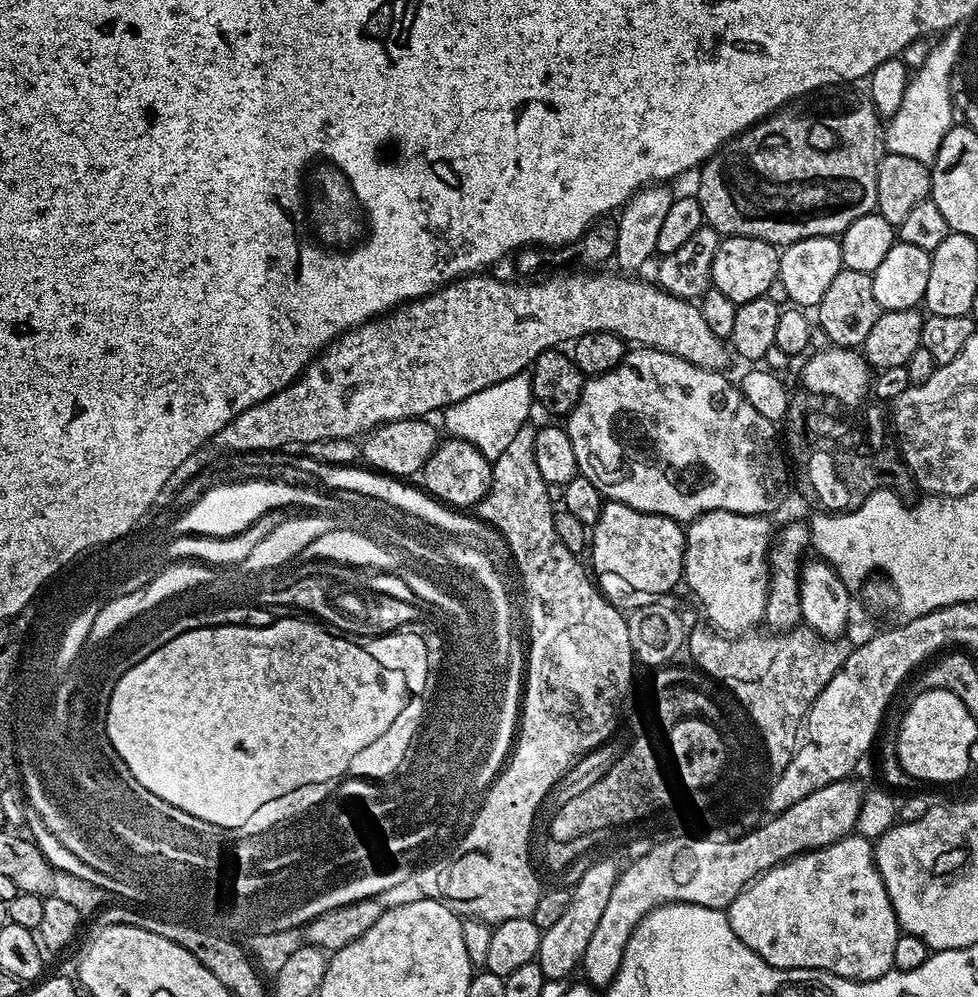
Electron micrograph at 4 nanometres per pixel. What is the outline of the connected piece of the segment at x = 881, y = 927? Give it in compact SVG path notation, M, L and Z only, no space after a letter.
M853 834L843 836L842 839L827 844L824 848L813 848L811 852L801 852L799 856L786 861L785 864L774 866L770 871L761 874L757 880L753 880L734 898L734 902L726 909L726 915L730 922L730 930L738 934L758 958L762 958L770 966L775 968L813 968L814 970L826 970L838 974L847 980L877 980L894 968L894 946L901 936L900 924L894 914L894 906L890 902L890 894L886 894L886 886L882 882L882 874L876 865L876 853L873 841L864 836Z

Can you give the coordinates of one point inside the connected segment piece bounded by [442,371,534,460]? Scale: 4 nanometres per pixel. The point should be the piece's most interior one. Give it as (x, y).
(489, 419)

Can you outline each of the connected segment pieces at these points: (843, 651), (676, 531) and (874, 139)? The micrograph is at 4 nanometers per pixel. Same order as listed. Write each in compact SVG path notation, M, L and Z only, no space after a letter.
M797 626L792 629L791 632L778 632L775 634L767 634L768 636L756 636L757 634L740 634L733 638L728 634L721 634L716 630L707 630L708 632L703 632L702 629L696 628L687 633L686 636L686 652L687 655L692 655L692 660L705 672L708 676L713 676L714 679L720 680L723 687L734 690L739 693L739 697L742 698L742 703L747 705L751 709L752 715L756 722L758 722L759 728L763 729L763 737L767 739L766 745L762 748L771 748L772 760L776 766L782 766L783 768L788 765L792 753L796 750L796 745L798 743L798 733L801 731L802 725L804 723L805 716L808 715L810 706L818 698L818 694L822 694L822 690L830 682L830 678L834 678L834 674L837 670L844 664L844 659L847 658L849 654L849 649L847 647L843 648L840 642L837 642L832 638L821 638L812 631L811 628L807 626Z
M608 500L604 505L598 522L590 528L591 567L605 572L608 576L617 576L625 580L636 592L645 592L645 597L660 598L677 583L681 583L684 575L684 534L681 521L671 520L653 512L639 512L617 500Z
M840 86L835 90L820 90L807 98L797 99L791 106L785 106L780 111L767 116L759 124L755 124L754 127L747 128L745 132L741 132L739 136L735 136L728 143L723 144L709 160L705 160L698 172L700 185L694 189L696 201L700 203L700 209L704 215L705 225L719 232L721 237L762 238L762 242L770 242L777 246L791 246L791 244L802 238L814 238L815 236L839 237L840 233L846 231L850 226L850 222L858 222L858 218L870 214L876 206L878 166L886 151L884 146L886 128L882 123L882 117L877 114L876 108L867 95L863 91L851 92L848 88L851 87Z

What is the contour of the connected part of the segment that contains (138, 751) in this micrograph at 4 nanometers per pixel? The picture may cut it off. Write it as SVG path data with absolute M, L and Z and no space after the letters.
M276 618L272 624L262 626L261 628L248 628L245 625L217 624L208 628L190 629L186 633L179 634L172 641L166 642L160 649L154 650L148 657L142 658L132 669L126 670L114 686L112 697L108 703L108 737L114 746L114 750L118 750L122 762L126 762L130 774L134 774L134 778L138 778L138 782L142 782L142 786L146 786L146 790L150 794L158 794L158 798L170 802L170 806L178 806L178 810L186 810L186 814L194 814L194 818L202 818L202 822L210 822L220 829L229 830L229 828L232 828L232 830L238 830L243 823L251 819L256 811L260 807L264 807L266 803L280 800L283 793L289 793L291 788L294 788L296 785L316 780L316 760L320 760L320 756L336 756L336 752L340 752L340 760L332 760L332 764L348 764L348 760L352 758L352 754L356 752L357 748L364 747L364 744L368 744L368 741L372 740L372 737L376 737L379 735L379 732L383 732L382 728L378 728L378 712L372 712L370 706L388 706L388 704L372 704L370 696L368 696L368 700L362 700L362 690L370 689L372 672L367 672L365 676L360 676L352 684L346 684L346 680L342 680L342 669L348 664L348 651L343 645L343 635L337 634L335 631L321 626L311 619L308 620L282 620L282 618Z

